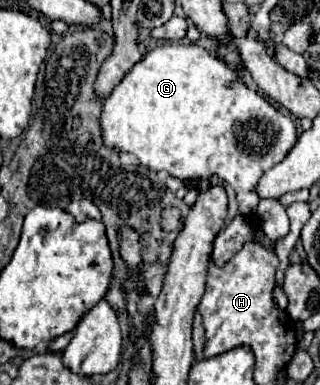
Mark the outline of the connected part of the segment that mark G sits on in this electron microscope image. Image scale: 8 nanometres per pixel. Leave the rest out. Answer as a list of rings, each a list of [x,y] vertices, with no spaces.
[[[166,43],[146,53],[104,99],[100,129],[104,145],[134,155],[140,165],[152,171],[168,171],[178,179],[206,179],[218,175],[236,191],[240,213],[246,217],[252,217],[260,203],[260,197],[256,197],[260,177],[280,163],[298,139],[290,115],[280,113],[264,97],[240,83],[224,61],[196,43]]]

